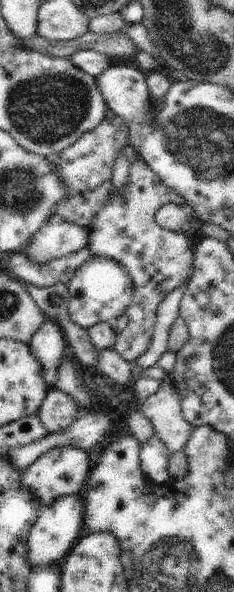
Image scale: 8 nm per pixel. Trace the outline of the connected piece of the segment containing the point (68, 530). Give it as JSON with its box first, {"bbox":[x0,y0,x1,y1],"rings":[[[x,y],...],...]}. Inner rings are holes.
{"bbox":[26,494,85,568],"rings":[[[64,494],[58,496],[50,506],[41,509],[41,514],[30,530],[26,548],[26,558],[31,568],[34,566],[54,566],[61,564],[68,552],[72,550],[72,546],[76,544],[80,538],[80,530],[84,524],[85,516],[85,501],[81,500],[80,495]]]}

